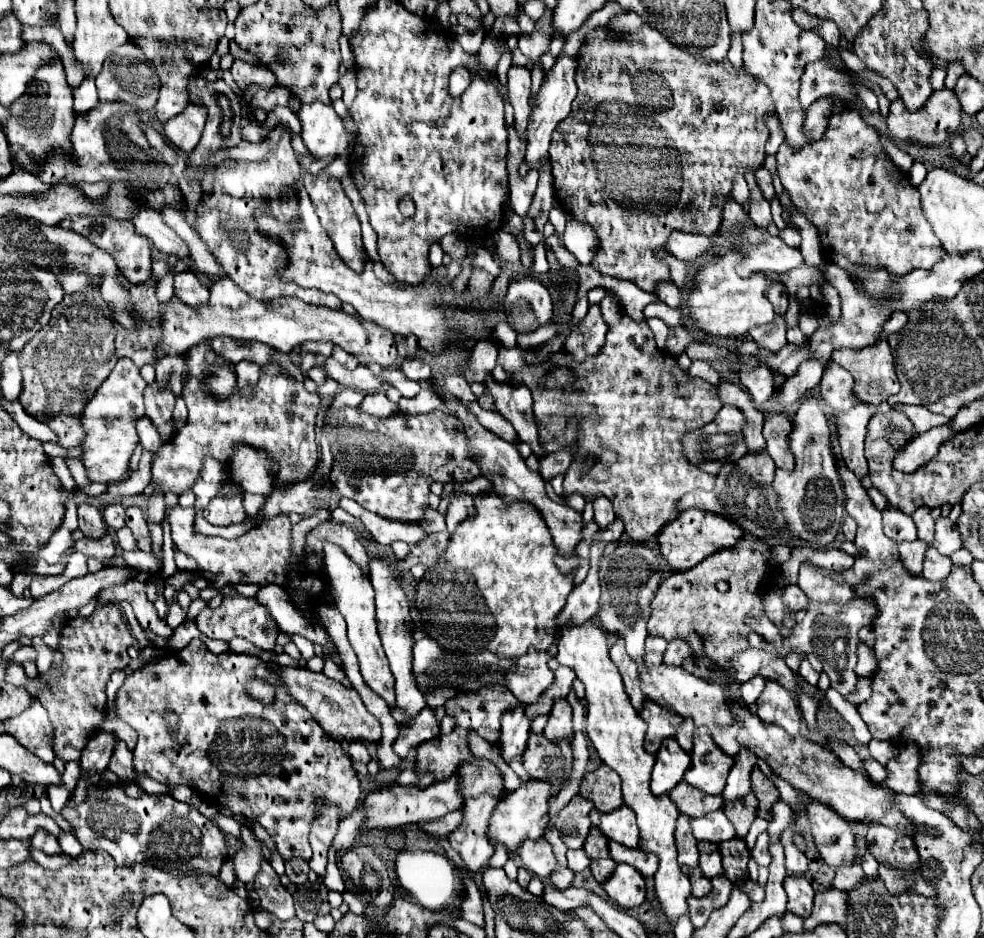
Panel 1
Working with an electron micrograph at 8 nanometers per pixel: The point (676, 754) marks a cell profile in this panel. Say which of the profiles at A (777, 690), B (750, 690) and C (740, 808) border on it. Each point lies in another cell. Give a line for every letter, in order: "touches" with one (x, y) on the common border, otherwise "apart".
A: apart
B: apart
C: apart

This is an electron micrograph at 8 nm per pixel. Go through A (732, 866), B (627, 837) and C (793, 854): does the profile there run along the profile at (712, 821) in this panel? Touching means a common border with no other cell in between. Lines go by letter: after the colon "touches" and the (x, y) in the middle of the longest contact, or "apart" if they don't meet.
A: touches (727, 840)
B: apart
C: apart

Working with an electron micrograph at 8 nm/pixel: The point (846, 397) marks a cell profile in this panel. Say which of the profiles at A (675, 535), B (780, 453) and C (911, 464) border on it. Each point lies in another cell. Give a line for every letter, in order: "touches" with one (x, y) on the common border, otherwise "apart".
A: apart
B: apart
C: apart

